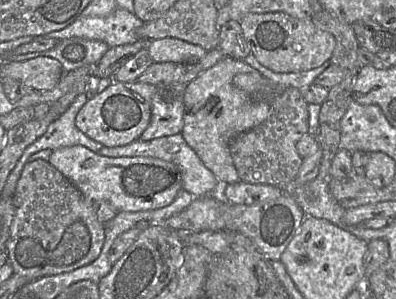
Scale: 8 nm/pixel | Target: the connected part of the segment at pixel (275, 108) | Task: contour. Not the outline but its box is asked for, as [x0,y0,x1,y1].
[229,71,308,189]

